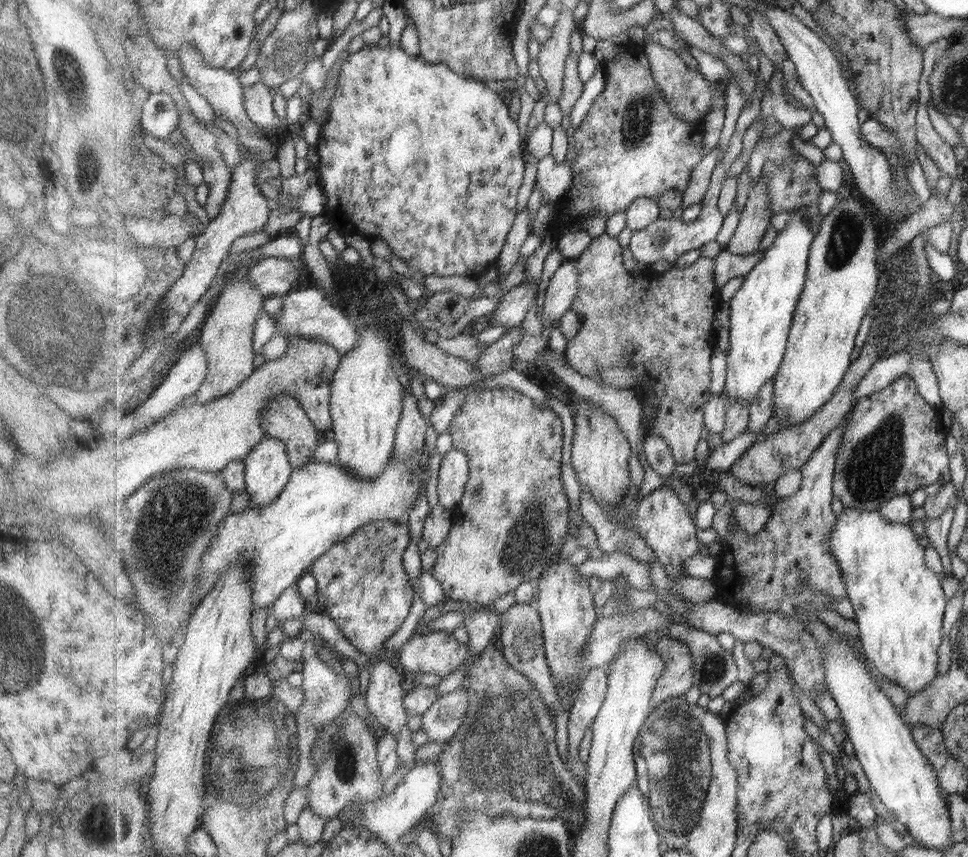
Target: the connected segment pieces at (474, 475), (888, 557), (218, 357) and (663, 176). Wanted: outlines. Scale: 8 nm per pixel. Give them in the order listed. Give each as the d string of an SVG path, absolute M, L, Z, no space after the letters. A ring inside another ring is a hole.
M498 389L494 392L481 392L469 396L463 407L449 427L449 432L453 434L454 446L461 449L469 457L470 464L470 480L464 494L464 498L457 506L450 508L451 511L451 530L447 534L447 539L443 544L437 547L439 557L433 565L430 572L437 577L437 580L443 584L445 594L450 604L456 606L469 606L477 608L491 608L497 598L509 592L516 592L529 580L539 580L541 574L553 564L553 560L557 556L563 554L563 548L571 548L571 540L569 536L569 510L571 504L567 500L565 488L563 488L563 480L561 479L561 460L563 460L563 422L561 416L555 414L551 408L540 408L536 406L535 400L526 396L517 390Z
M846 507L837 515L837 526L829 534L831 553L841 565L848 588L848 598L856 613L863 653L874 668L899 686L911 692L923 692L939 676L939 648L943 642L943 614L947 596L941 586L942 575L929 568L926 547L921 538L915 536L909 524L889 522L880 510L861 511Z
M249 274L243 276L235 276L236 282L229 284L227 287L220 290L219 296L216 299L214 306L208 310L204 326L201 329L199 344L205 350L208 361L209 373L205 378L201 389L196 393L198 403L206 404L228 396L231 392L241 387L255 372L255 358L257 354L254 352L254 340L256 324L261 313L264 311L264 300L266 297L261 292L253 280L249 280Z
M622 50L614 58L605 60L602 64L607 71L607 86L593 102L585 122L569 139L565 159L575 172L572 187L581 184L583 189L576 191L572 200L563 197L556 203L556 215L549 225L548 232L553 232L558 240L565 232L587 231L587 220L595 218L595 211L609 220L617 212L626 211L631 203L635 203L641 197L658 200L663 192L671 188L685 194L685 189L689 187L693 175L693 168L706 155L703 143L703 131L705 131L703 121L681 120L673 112L672 105L669 104L669 100L665 100L665 94L661 92L661 86L653 76L652 65L647 55L634 56L627 50Z

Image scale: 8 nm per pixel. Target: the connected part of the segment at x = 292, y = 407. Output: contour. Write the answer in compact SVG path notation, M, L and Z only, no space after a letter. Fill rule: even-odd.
M276 396L276 400L270 400L261 418L267 436L275 436L285 443L294 470L315 460L323 439L321 431L297 400L291 396Z

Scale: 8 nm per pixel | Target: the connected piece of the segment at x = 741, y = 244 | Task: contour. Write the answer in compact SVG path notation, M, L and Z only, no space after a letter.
M765 172L759 174L757 182L752 184L747 204L742 211L739 226L731 242L726 246L733 254L749 256L758 253L773 218L771 210L771 190L765 180Z

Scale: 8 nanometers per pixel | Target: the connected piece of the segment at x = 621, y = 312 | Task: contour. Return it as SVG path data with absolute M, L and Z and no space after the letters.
M603 232L591 243L586 252L578 257L577 266L581 270L580 290L571 310L581 316L581 329L568 342L566 360L580 374L601 382L602 369L620 367L632 371L634 391L643 399L652 396L659 401L659 410L652 416L649 435L661 436L675 456L678 464L693 462L697 447L705 439L705 408L709 407L711 394L711 356L713 356L713 319L718 309L718 291L715 283L713 258L701 257L695 264L679 268L673 265L659 278L635 278L633 272L621 262L621 243L618 237Z

